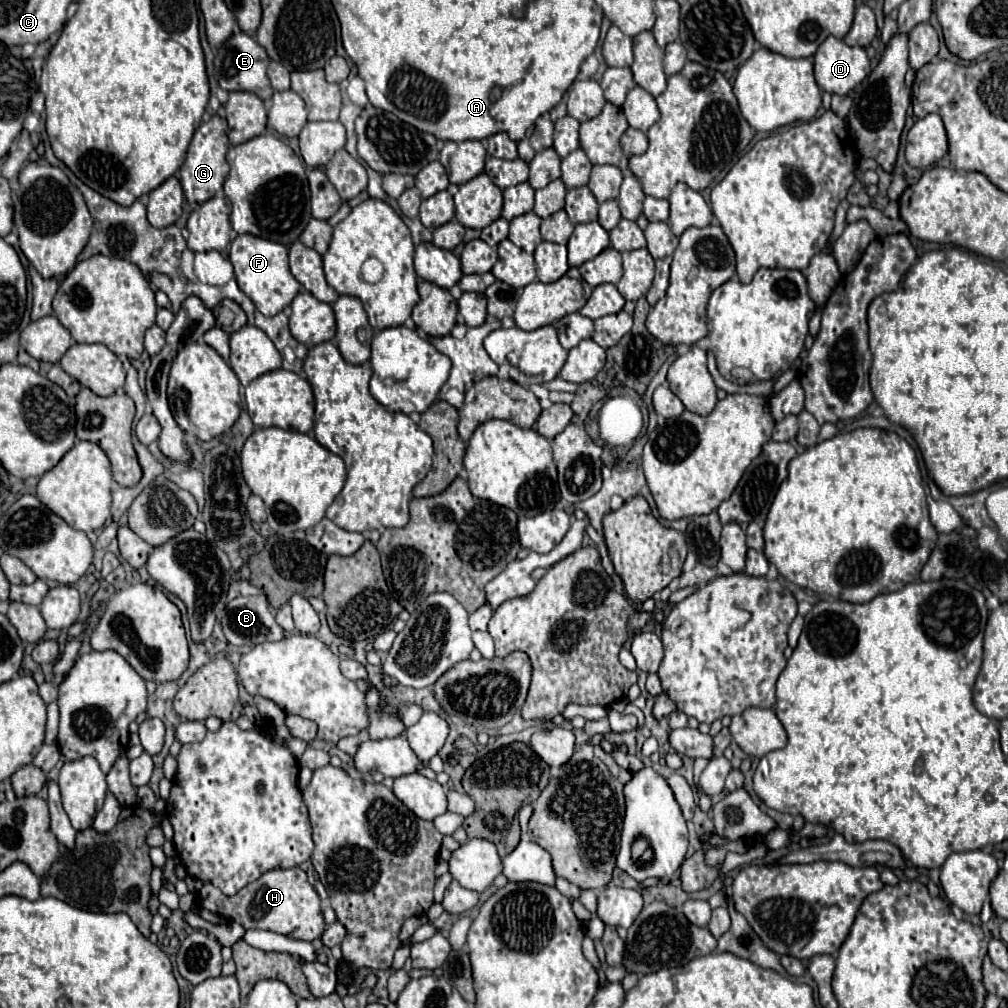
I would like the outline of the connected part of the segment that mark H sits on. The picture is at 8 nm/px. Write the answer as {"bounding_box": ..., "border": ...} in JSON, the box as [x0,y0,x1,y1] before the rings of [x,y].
{"bounding_box":[198,867,326,943],"border":[[[300,867],[266,871],[232,897],[222,895],[222,891],[218,891],[212,883],[204,883],[198,893],[198,905],[220,917],[240,923],[244,929],[268,929],[290,939],[302,939],[310,943],[320,939],[322,931],[326,929],[320,897]]]}

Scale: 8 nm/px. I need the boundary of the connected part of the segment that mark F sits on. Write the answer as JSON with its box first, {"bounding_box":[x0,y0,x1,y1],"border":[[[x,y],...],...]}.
{"bounding_box":[230,235,300,317],"border":[[[238,235],[230,245],[230,261],[234,265],[234,275],[238,287],[252,299],[262,315],[270,317],[280,313],[292,303],[300,291],[300,283],[294,279],[288,267],[288,249],[280,243],[256,237],[256,235]]]}

